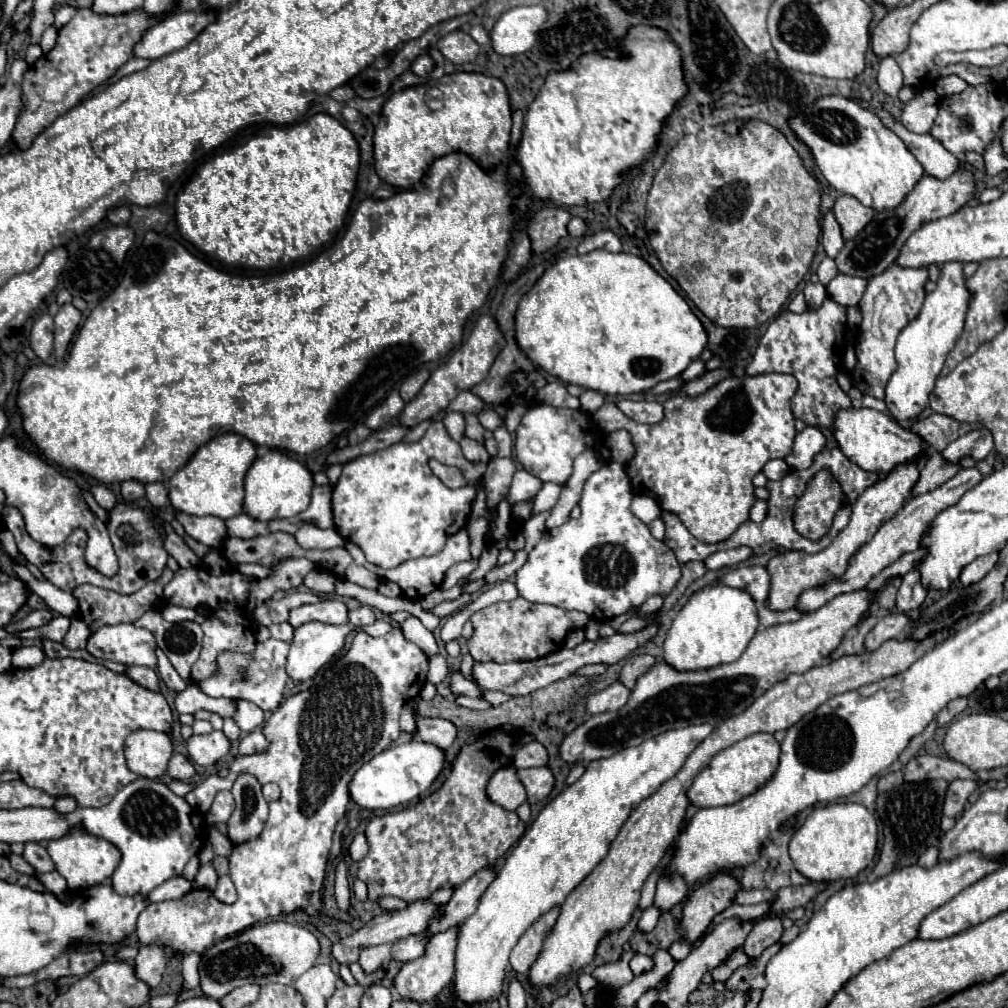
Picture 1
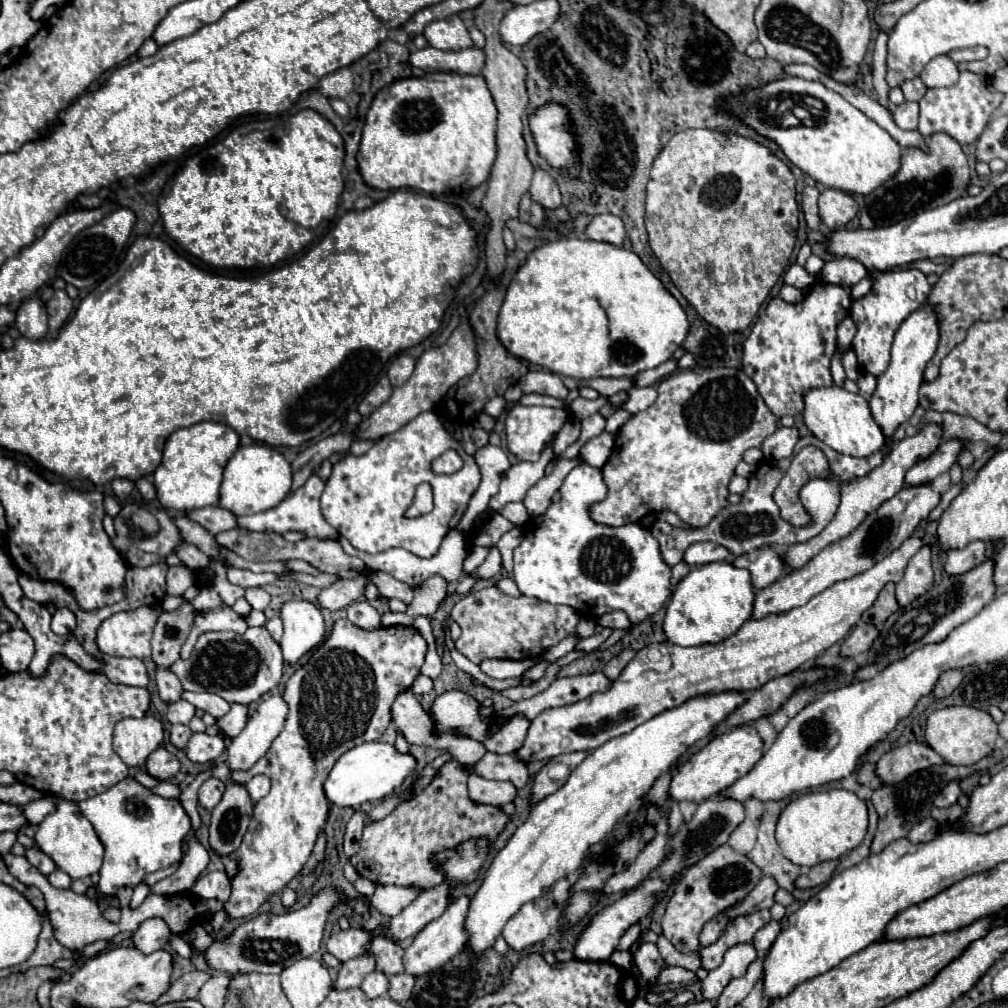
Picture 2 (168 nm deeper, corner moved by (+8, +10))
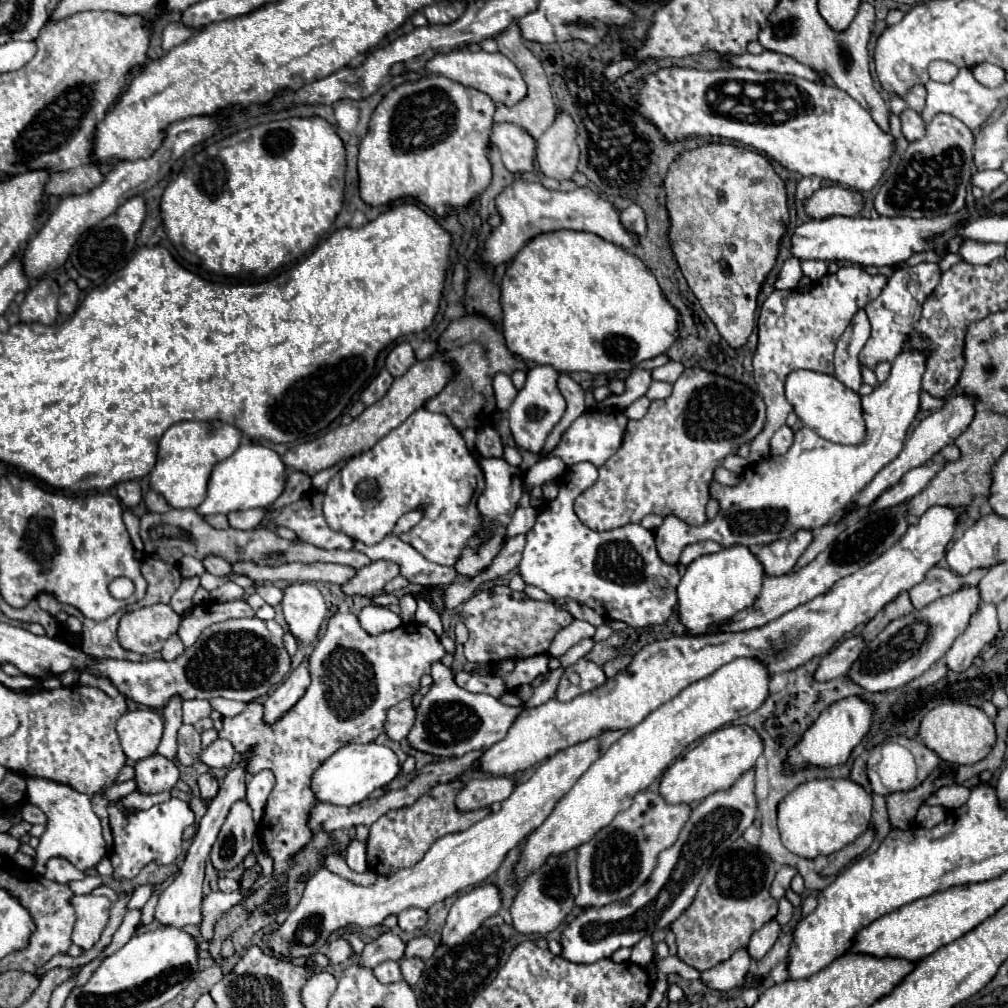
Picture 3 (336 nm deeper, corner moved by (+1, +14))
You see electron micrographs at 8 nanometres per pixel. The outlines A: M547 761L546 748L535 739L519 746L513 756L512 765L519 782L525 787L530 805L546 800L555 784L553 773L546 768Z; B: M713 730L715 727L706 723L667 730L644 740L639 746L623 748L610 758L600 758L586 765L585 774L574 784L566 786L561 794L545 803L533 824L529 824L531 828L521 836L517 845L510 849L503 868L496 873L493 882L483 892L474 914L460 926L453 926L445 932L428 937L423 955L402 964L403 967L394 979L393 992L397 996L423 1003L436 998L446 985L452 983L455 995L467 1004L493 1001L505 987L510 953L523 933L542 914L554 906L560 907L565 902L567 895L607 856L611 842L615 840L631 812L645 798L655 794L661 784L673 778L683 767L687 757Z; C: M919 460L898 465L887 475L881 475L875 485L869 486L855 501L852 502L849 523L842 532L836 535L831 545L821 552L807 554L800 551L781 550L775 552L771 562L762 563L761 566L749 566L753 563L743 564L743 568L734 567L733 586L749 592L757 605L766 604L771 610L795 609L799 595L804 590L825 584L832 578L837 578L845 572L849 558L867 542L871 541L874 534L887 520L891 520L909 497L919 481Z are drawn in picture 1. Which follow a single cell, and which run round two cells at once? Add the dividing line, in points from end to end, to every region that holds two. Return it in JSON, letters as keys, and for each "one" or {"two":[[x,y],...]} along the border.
{"A":{"two":[[545,766],[530,767],[516,769]]},"B":{"two":[[459,926],[455,954],[452,982]]},"C":{"two":[[765,563],[770,578],[766,604]]}}

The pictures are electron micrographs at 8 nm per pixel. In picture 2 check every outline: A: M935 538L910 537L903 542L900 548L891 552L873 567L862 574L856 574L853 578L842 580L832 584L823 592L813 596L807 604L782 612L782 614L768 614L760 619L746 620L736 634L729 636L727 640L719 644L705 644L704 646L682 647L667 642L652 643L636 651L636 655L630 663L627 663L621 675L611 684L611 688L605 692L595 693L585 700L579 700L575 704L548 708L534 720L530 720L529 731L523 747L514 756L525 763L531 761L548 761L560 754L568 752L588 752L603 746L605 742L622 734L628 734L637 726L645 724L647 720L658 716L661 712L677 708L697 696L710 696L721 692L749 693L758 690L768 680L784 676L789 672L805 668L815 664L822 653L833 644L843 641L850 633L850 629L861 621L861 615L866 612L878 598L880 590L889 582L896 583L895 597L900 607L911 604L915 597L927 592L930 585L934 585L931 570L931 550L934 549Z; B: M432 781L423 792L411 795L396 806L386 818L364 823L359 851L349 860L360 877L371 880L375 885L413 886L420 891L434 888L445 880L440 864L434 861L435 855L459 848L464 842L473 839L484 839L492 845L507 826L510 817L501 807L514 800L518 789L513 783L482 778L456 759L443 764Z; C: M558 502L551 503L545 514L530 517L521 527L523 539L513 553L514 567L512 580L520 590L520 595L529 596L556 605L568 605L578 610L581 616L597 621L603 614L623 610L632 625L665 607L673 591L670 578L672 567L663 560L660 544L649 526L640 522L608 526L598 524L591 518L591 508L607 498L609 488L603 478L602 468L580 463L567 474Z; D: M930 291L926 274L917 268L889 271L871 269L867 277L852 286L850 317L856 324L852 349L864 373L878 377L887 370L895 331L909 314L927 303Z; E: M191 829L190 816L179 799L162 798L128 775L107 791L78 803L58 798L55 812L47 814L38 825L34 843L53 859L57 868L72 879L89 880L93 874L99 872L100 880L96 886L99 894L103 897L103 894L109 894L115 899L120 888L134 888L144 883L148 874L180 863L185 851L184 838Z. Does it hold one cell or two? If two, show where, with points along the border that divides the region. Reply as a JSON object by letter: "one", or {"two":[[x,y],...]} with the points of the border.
{"A":{"two":[[933,546],[925,543],[907,561],[902,575],[897,582]]},"B":{"two":[[471,772],[467,778],[468,795],[480,803],[491,803],[500,807]]},"C":"one","D":{"two":[[868,276],[872,281],[870,290],[853,301]]},"E":{"two":[[77,803],[79,811],[91,824],[104,848],[99,872]]}}

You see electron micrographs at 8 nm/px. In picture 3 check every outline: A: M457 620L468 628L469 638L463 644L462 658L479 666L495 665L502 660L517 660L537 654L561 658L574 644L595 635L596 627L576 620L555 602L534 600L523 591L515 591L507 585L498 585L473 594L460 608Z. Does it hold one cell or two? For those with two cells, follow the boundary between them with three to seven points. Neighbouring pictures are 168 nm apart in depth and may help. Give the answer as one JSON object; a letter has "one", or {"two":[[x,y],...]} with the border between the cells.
{"A":{"two":[[575,619],[553,637],[546,653]]}}

